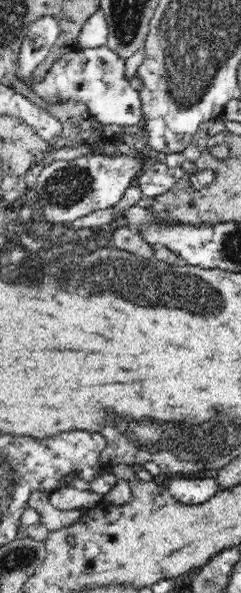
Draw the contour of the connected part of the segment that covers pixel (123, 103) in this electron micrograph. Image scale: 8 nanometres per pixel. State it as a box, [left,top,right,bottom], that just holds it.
[18,45,144,126]

